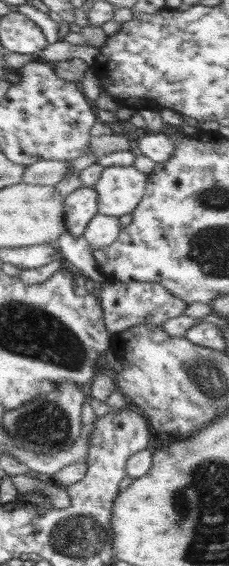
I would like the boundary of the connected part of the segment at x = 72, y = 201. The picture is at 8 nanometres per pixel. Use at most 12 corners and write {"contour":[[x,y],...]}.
{"contour":[[92,187],[64,199],[64,224],[74,237],[84,235],[99,213]]}

